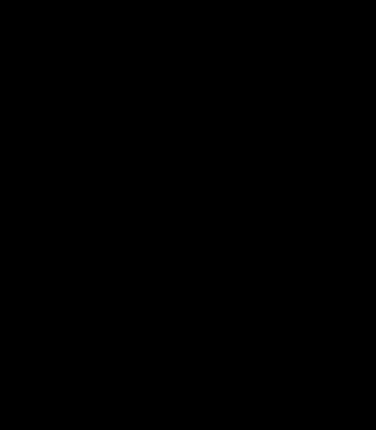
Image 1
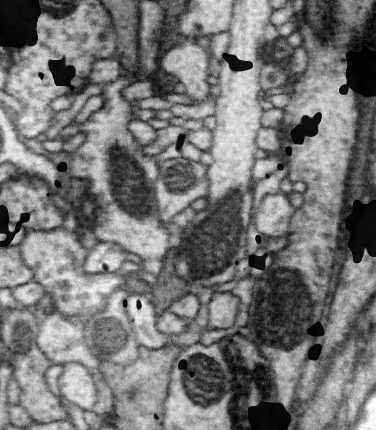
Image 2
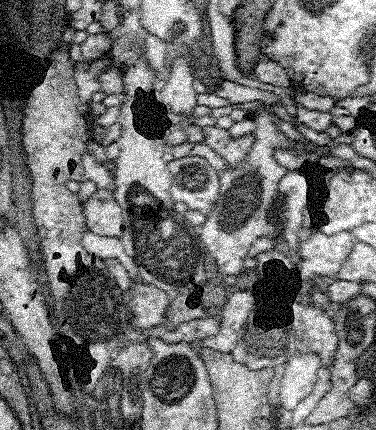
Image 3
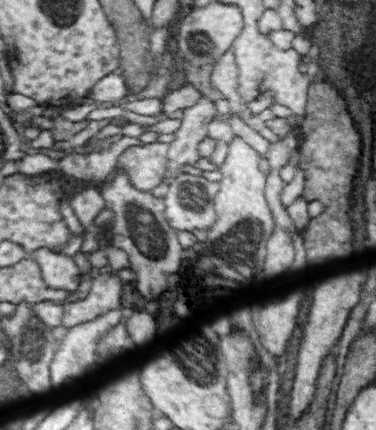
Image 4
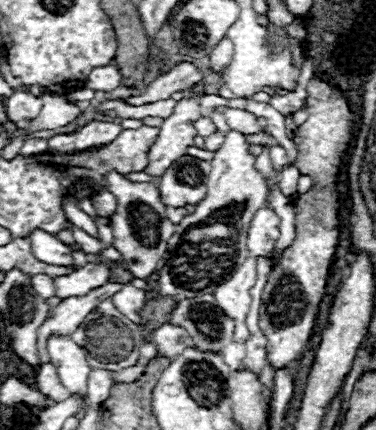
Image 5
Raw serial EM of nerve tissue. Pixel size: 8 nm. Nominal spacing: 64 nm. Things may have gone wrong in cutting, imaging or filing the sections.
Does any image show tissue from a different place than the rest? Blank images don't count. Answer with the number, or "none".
none

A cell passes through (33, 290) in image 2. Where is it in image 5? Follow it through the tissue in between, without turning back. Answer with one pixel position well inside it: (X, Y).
(43, 284)

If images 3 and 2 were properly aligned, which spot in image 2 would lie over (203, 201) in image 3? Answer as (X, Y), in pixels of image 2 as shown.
(172, 201)

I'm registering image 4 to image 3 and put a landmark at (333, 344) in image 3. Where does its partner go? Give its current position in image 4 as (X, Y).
(53, 375)

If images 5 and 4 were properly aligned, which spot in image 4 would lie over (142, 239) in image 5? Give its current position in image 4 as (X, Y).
(148, 256)

